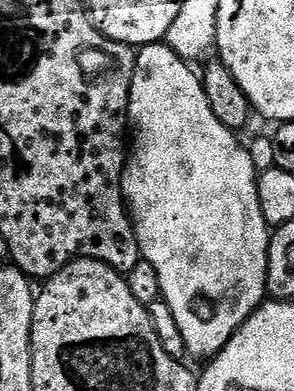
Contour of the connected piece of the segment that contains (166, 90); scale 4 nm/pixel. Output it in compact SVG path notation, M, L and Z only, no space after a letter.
M164 43L142 45L136 50L127 118L134 141L132 137L131 148L128 150L125 162L125 174L121 177L121 194L125 196L125 203L133 222L133 230L141 248L141 256L147 263L151 263L151 267L155 267L155 272L159 274L162 298L175 314L175 323L179 323L179 331L183 331L186 354L190 358L212 359L219 351L223 351L223 347L227 347L235 331L239 331L239 327L243 327L247 318L266 300L265 280L269 262L271 226L263 219L263 211L259 207L259 195L257 194L259 174L255 163L251 163L248 148L237 142L238 134L234 130L223 127L223 123L215 119L215 111L211 111L211 103L205 94L204 80L199 76L198 70L196 73L193 69L196 68L190 62L182 59L170 45Z

